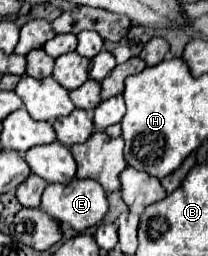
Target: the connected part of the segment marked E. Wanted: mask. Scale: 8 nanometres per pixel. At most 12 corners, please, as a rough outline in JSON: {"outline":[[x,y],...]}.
{"outline":[[95,180],[47,184],[41,208],[81,232],[107,212]]}

